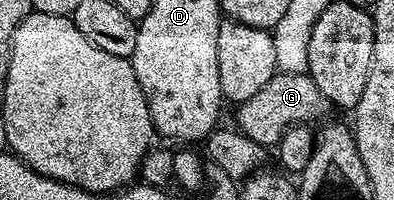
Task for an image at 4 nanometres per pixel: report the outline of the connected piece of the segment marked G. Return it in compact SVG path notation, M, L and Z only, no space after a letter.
M278 71L252 99L239 103L237 110L237 129L263 148L274 148L289 127L312 124L314 120L323 121L328 116L326 114L331 113L332 107L309 73Z

